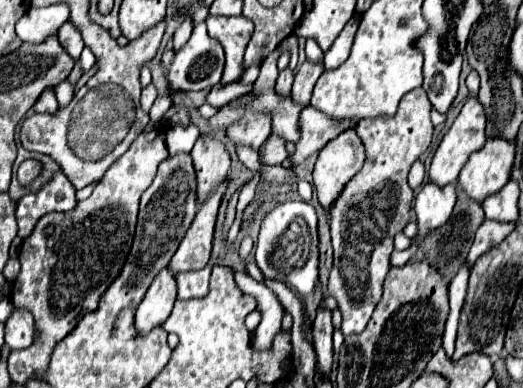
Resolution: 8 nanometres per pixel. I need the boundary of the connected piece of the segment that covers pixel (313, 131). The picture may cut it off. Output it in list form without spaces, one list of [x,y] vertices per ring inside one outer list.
[[[312,106],[304,108],[300,112],[300,138],[296,140],[294,152],[288,156],[288,160],[292,162],[292,166],[304,162],[310,154],[322,150],[334,136],[350,126],[354,126],[354,122],[348,122],[348,126],[336,126],[332,118],[320,114],[318,110],[312,110]]]

